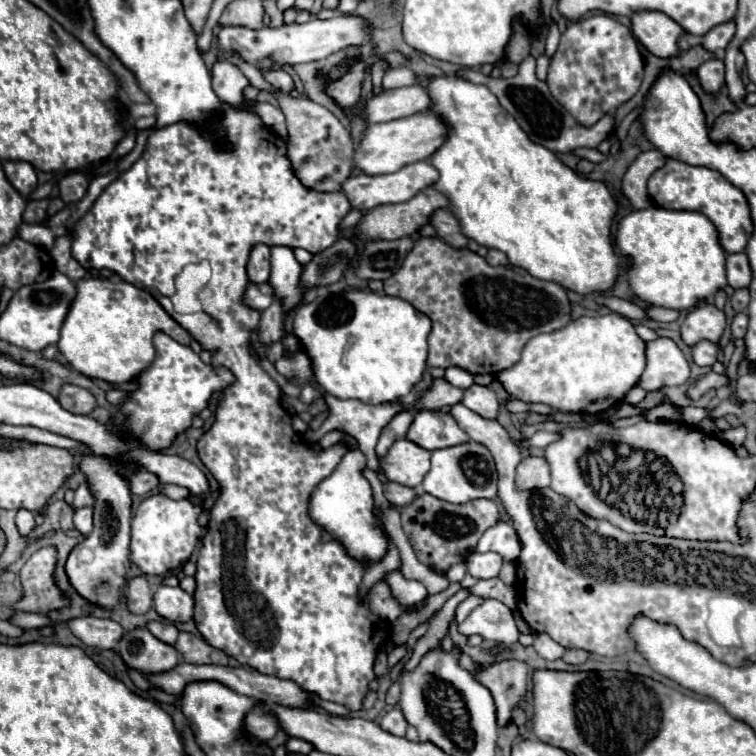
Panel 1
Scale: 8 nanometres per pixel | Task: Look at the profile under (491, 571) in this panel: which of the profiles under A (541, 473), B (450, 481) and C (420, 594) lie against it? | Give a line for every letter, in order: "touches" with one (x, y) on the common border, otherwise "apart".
A: apart
B: apart
C: apart

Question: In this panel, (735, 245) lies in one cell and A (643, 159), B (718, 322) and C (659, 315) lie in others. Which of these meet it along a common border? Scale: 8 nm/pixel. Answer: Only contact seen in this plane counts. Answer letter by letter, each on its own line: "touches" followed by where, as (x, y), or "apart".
A: touches (648, 179)
B: apart
C: apart

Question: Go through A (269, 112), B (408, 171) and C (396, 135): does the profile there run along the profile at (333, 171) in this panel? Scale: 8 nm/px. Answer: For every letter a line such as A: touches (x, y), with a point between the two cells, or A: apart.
A: touches (285, 121)
B: touches (344, 180)
C: touches (352, 158)

